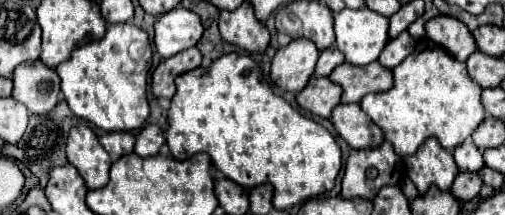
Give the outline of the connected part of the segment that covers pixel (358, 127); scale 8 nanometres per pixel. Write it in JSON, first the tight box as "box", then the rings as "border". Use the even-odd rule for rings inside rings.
{"box":[333,104,385,148],"border":[[[339,104],[333,110],[333,126],[351,148],[375,148],[385,136],[383,130],[359,108],[359,104]]]}

